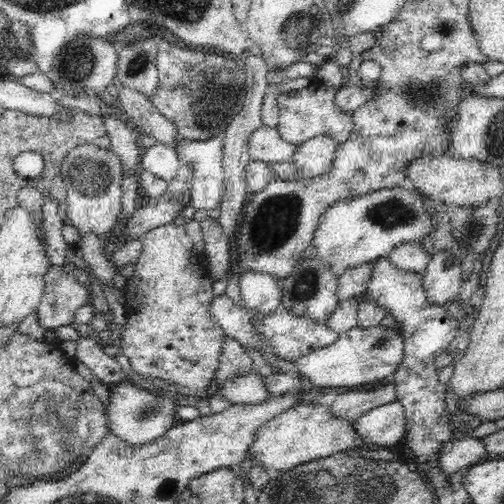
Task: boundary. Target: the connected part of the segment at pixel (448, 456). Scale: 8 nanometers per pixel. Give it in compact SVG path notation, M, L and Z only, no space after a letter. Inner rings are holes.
M465 436L444 443L438 456L438 465L442 467L442 473L450 476L460 468L481 463L486 458L488 458L488 451L484 439Z

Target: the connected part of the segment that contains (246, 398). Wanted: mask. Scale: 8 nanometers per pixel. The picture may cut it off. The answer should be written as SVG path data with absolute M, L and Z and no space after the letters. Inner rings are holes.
M254 369L245 375L228 377L221 386L221 397L231 405L234 404L262 404L272 397L264 385L264 377Z

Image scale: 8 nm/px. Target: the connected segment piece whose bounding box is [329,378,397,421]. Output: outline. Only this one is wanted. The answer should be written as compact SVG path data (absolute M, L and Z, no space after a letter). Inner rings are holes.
M392 378L383 380L382 386L374 390L340 389L331 398L332 415L355 421L359 416L397 400L395 384Z

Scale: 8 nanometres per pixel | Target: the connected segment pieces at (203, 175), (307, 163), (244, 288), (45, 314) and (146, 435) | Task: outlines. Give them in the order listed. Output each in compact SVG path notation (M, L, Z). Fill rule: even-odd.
M221 136L208 140L189 141L178 139L176 152L181 164L192 163L194 176L190 184L190 204L200 214L220 207L224 192L222 164L223 139Z
M326 135L314 136L298 145L292 161L298 170L298 178L317 177L331 170L338 141Z
M258 272L241 273L240 280L241 303L247 309L252 309L263 316L280 309L282 288L278 280L268 274Z
M52 266L45 277L45 289L40 304L36 310L38 322L44 328L58 328L68 326L75 322L75 314L78 308L90 301L90 291L86 285L79 284L76 280L64 272L60 266Z
M122 381L108 387L109 399L106 407L108 431L132 446L150 444L154 438L160 438L162 434L166 434L166 430L174 428L180 421L176 414L176 400L164 390L158 389L157 393L152 393L139 388L132 381Z

